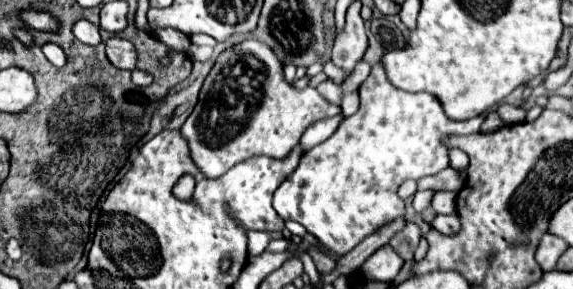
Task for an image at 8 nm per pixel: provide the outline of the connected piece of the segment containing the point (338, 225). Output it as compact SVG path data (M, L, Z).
M375 64L375 66L373 66L369 78L367 78L367 80L361 84L361 88L359 88L359 96L361 96L361 108L357 110L357 114L345 118L345 120L341 122L341 126L339 126L325 142L321 142L321 144L317 144L315 148L307 150L307 152L301 156L299 168L295 168L293 176L289 176L289 180L285 180L285 182L277 188L277 192L273 194L273 208L275 208L275 212L277 212L283 220L295 220L295 222L303 224L309 234L313 234L327 250L331 250L331 252L337 254L337 256L343 256L345 252L353 250L367 234L375 232L379 226L387 224L389 220L393 220L393 218L397 218L397 216L403 216L403 214L405 214L405 204L403 204L403 200L397 196L397 186L399 186L403 180L409 180L409 178L411 178L411 180L419 180L419 178L423 178L423 176L427 176L427 174L437 174L437 172L441 172L443 168L447 168L447 166L449 166L449 148L445 146L443 140L449 138L449 136L469 136L469 134L473 134L473 132L479 132L479 126L481 126L483 118L485 118L485 116L481 114L481 116L477 116L477 118L469 118L469 120L463 120L463 122L451 120L449 116L445 116L445 112L443 112L439 100L437 100L433 94L427 94L427 92L405 92L405 90L399 90L399 88L395 88L393 84L389 84L389 78L387 78L387 74L385 74L383 64Z

